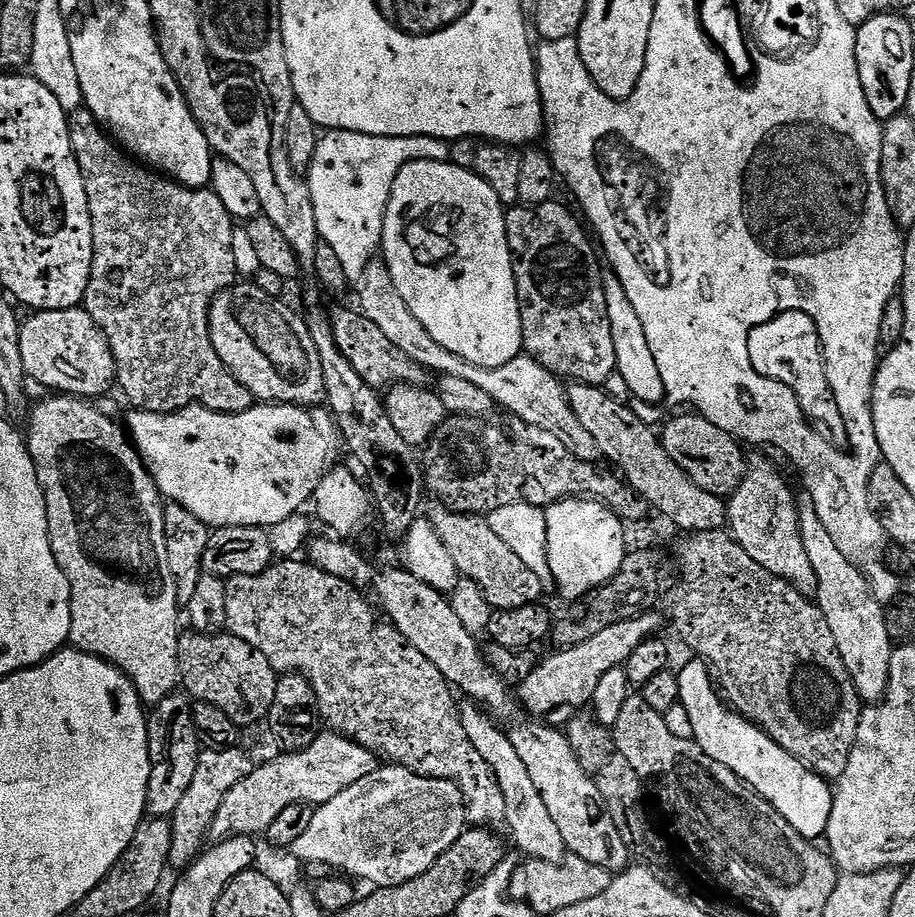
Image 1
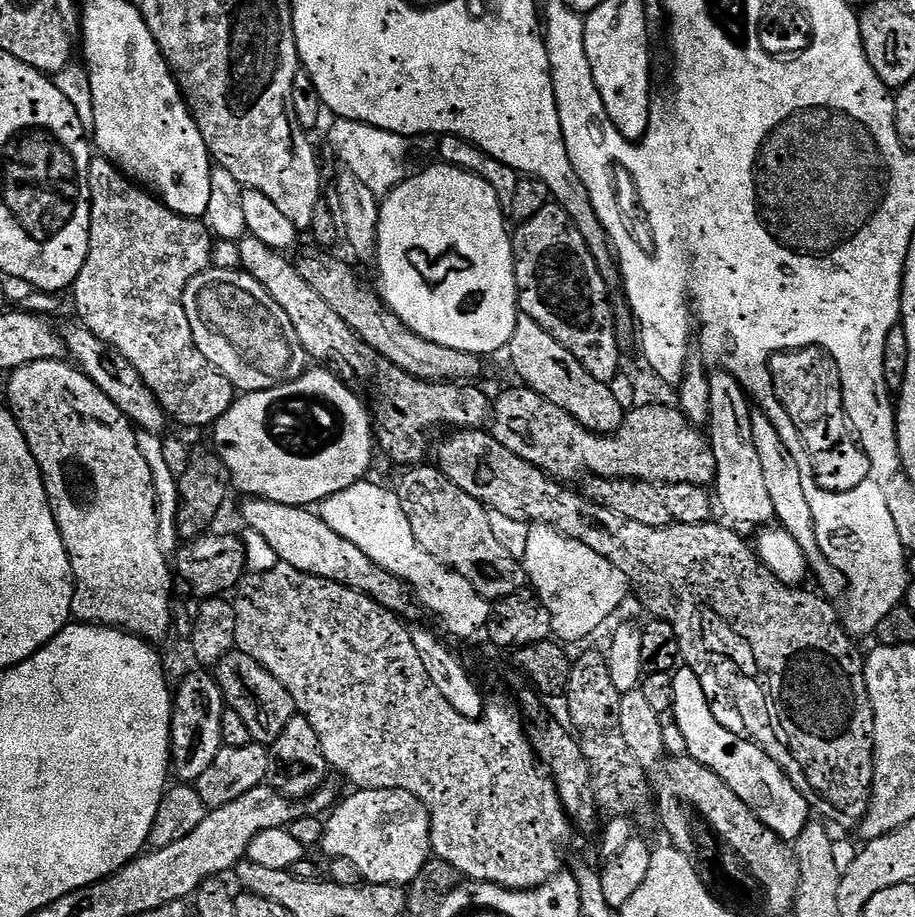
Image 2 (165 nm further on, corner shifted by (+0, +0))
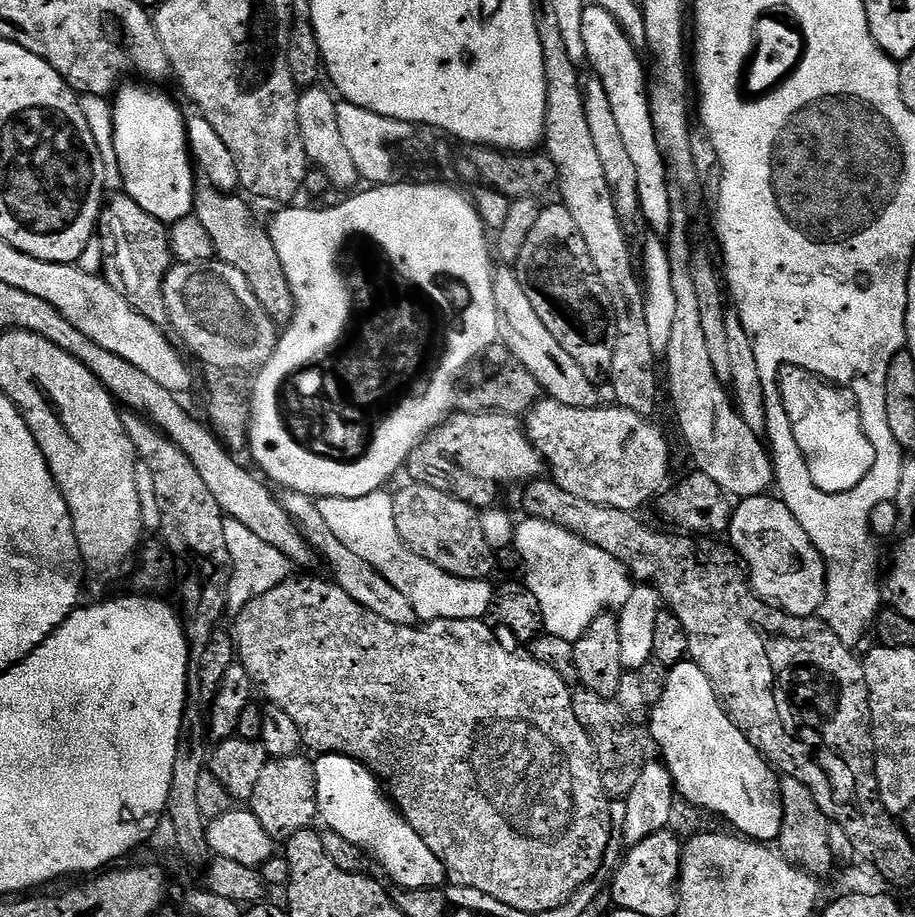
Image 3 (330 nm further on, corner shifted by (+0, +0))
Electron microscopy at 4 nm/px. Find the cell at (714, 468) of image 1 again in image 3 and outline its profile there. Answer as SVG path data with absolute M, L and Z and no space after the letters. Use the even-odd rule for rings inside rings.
M541 398L534 407L528 409L522 423L530 442L538 450L540 459L550 469L550 479L559 488L566 490L566 494L574 494L574 498L594 502L603 508L636 514L647 500L655 501L669 483L668 463L672 456L668 453L668 440L658 425L651 424L651 419L619 406L604 407L571 408L562 406L562 402L557 400Z

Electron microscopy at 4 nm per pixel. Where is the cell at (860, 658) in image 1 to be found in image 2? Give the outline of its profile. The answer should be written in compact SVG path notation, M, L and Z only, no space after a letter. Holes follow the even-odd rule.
M759 410L752 412L752 437L754 446L758 450L758 459L762 462L762 475L766 481L766 487L770 499L774 501L775 523L789 532L791 538L798 542L802 548L802 554L808 560L811 575L821 584L823 595L833 598L845 591L844 575L824 557L818 546L818 534L814 534L814 516L810 514L810 501L806 499L804 478L798 470L798 462L794 462L792 452L786 450L782 438L778 438L778 430L770 422L770 418Z

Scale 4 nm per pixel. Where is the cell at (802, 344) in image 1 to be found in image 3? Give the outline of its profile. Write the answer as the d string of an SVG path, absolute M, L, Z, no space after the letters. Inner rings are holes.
M782 362L777 365L775 376L772 377L776 393L782 398L782 406L785 417L794 426L794 446L800 453L800 458L805 464L808 472L808 480L813 483L821 495L837 494L843 495L854 490L858 483L862 482L867 475L871 475L874 456L876 456L876 445L871 435L866 432L867 424L864 424L864 414L860 412L862 402L852 400L850 386L847 377L825 380L815 375L807 365L794 366Z

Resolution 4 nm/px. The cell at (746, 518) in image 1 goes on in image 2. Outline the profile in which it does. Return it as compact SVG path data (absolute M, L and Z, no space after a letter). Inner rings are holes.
M723 370L713 371L708 377L710 386L710 410L706 435L714 450L716 478L714 481L714 500L718 512L725 516L731 527L741 534L755 533L771 525L776 519L774 501L766 487L762 475L762 462L752 437L752 412L750 397L732 375ZM749 404L749 408L748 408ZM716 488L716 492L715 492ZM728 519L728 520L727 520Z

